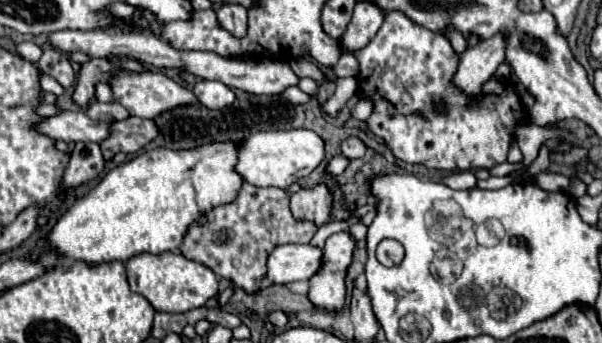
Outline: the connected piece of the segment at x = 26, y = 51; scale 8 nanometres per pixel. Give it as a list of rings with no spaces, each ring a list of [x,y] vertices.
[[[23,42],[23,44],[19,44],[19,46],[17,46],[17,52],[19,52],[19,56],[23,56],[23,58],[29,60],[29,62],[37,62],[37,60],[41,58],[41,54],[43,54],[43,50],[41,50],[37,44],[33,44],[33,42]]]

